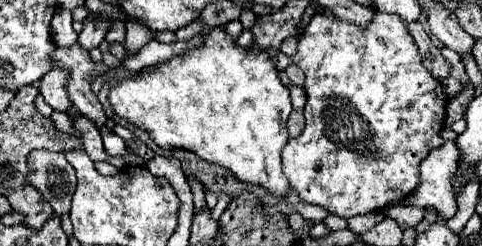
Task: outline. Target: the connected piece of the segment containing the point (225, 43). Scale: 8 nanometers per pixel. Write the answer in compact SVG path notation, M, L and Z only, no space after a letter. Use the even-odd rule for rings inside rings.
M205 27L201 35L201 47L149 67L137 77L119 81L109 91L109 101L115 113L127 119L131 125L147 131L161 149L193 151L203 161L229 169L241 183L261 185L271 195L285 199L291 187L281 167L281 149L289 139L287 119L293 111L289 89L279 81L269 53L253 55L247 49L237 47L235 39L229 37L221 27Z

